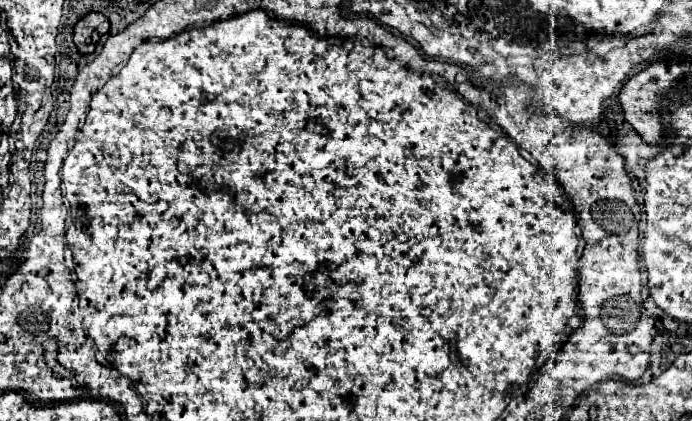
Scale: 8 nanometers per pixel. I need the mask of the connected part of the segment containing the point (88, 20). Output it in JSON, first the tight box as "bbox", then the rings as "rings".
{"bbox":[74,12,110,54],"rings":[[[90,12],[74,26],[74,44],[80,54],[92,54],[96,48],[96,42],[102,34],[106,34],[110,28],[110,22],[106,16],[98,12]]]}

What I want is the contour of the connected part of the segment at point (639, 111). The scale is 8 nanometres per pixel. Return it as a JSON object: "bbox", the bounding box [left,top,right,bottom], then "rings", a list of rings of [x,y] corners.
{"bbox":[620,62,672,144],"rings":[[[652,62],[648,68],[644,68],[642,72],[634,74],[626,84],[624,88],[620,90],[620,106],[624,110],[624,118],[630,122],[630,126],[642,136],[644,142],[648,144],[654,144],[654,142],[660,142],[662,140],[662,124],[660,124],[660,94],[662,92],[668,92],[672,86],[672,68],[668,64],[662,64],[662,62]]]}

